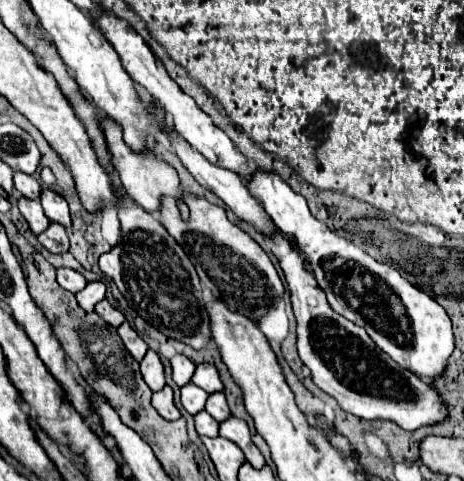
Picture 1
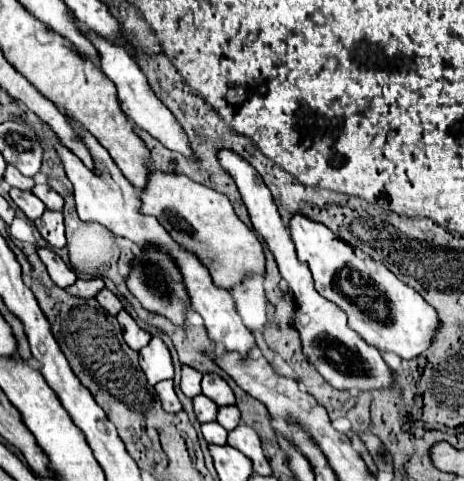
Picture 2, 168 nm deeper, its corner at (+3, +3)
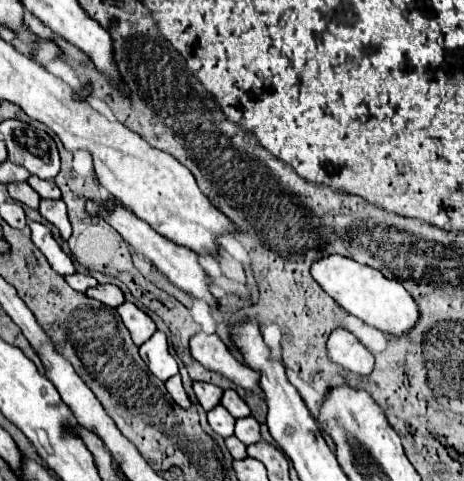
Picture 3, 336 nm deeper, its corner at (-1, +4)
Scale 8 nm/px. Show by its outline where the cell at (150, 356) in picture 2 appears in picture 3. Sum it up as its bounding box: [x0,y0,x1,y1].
[139,332,177,382]

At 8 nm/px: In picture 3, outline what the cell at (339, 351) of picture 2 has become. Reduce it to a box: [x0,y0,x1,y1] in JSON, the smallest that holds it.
[327,328,375,376]

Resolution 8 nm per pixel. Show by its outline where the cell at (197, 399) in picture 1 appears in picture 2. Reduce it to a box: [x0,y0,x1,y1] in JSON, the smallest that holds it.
[193,395,217,423]

